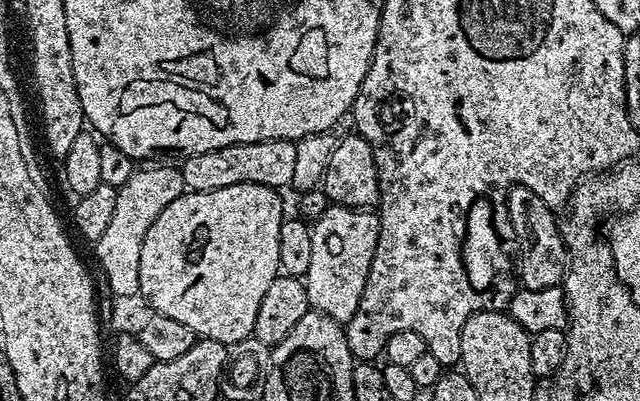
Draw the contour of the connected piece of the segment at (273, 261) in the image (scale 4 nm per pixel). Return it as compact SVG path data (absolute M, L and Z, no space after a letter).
M237 184L224 186L224 190L208 190L207 192L187 191L176 202L164 206L164 210L152 222L152 230L144 234L144 247L140 249L140 286L138 287L141 299L146 299L151 304L153 311L159 316L173 318L188 330L194 332L195 337L204 340L215 340L224 345L235 344L252 335L256 326L256 314L260 311L260 298L268 291L268 286L280 275L280 226L284 219L282 213L282 200L277 191L268 186L259 184Z

